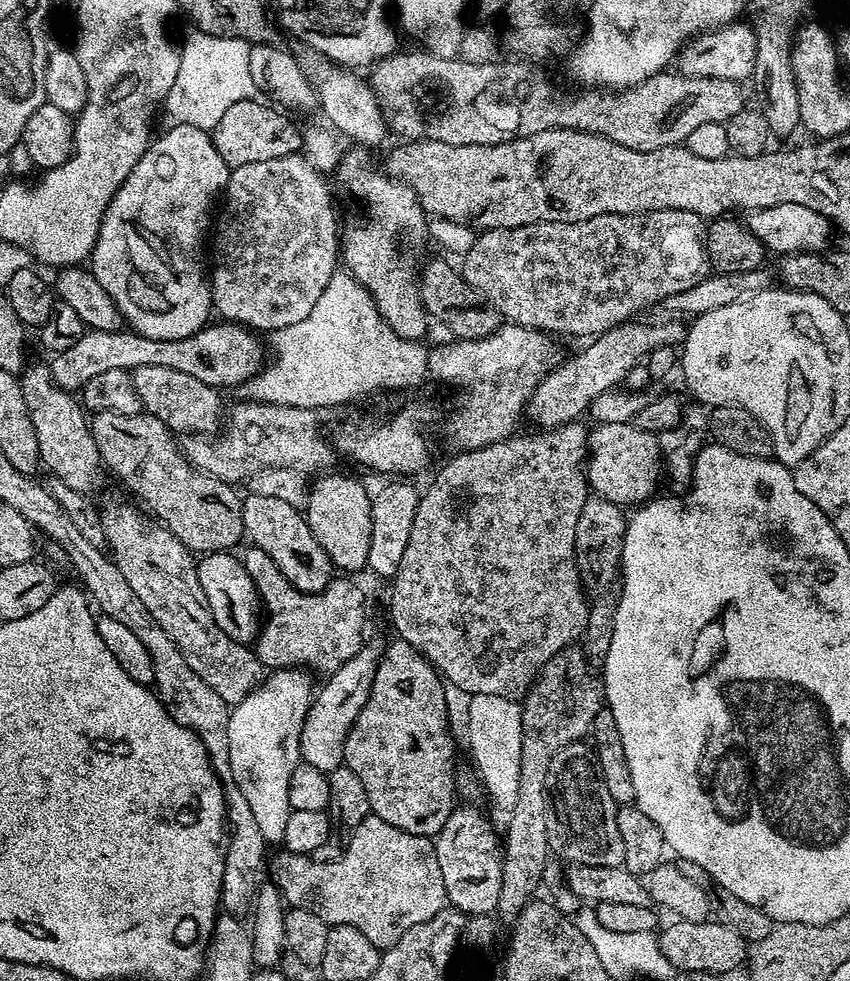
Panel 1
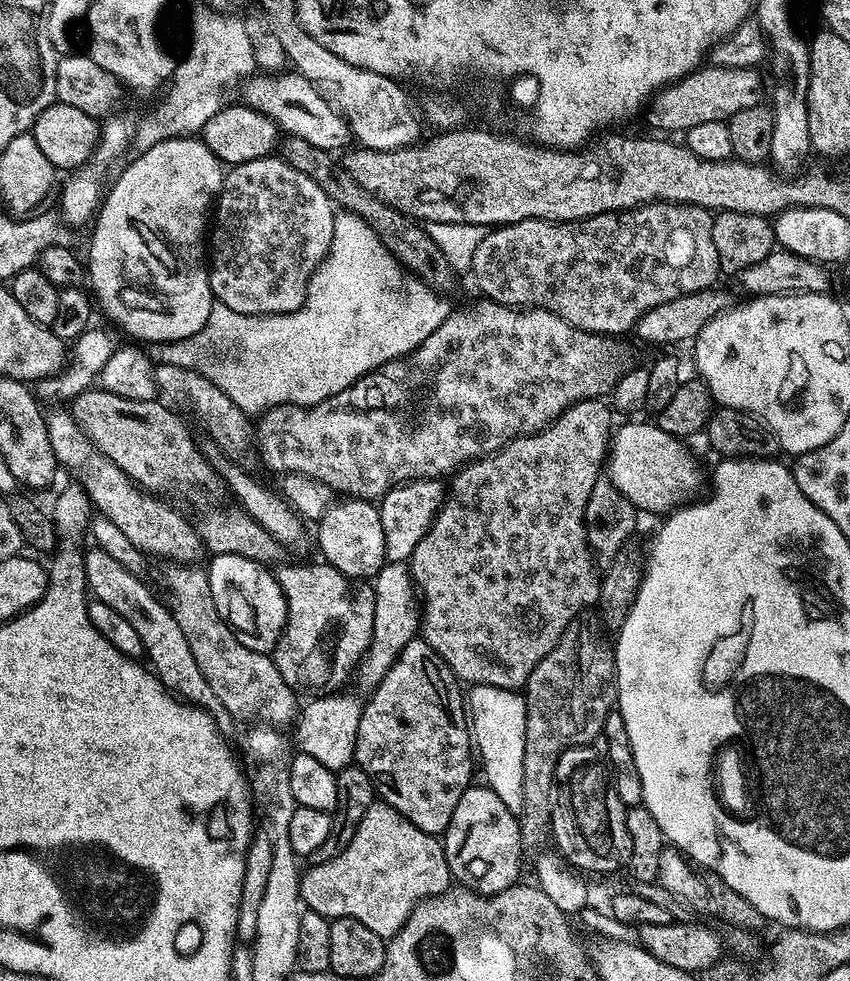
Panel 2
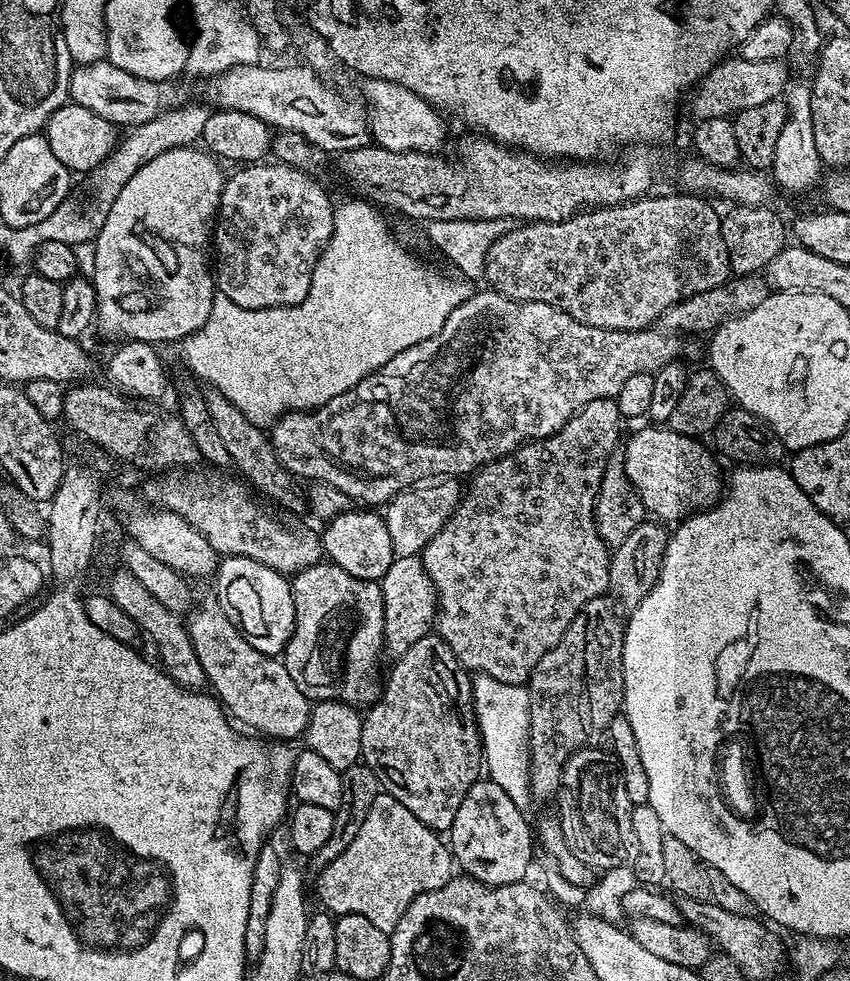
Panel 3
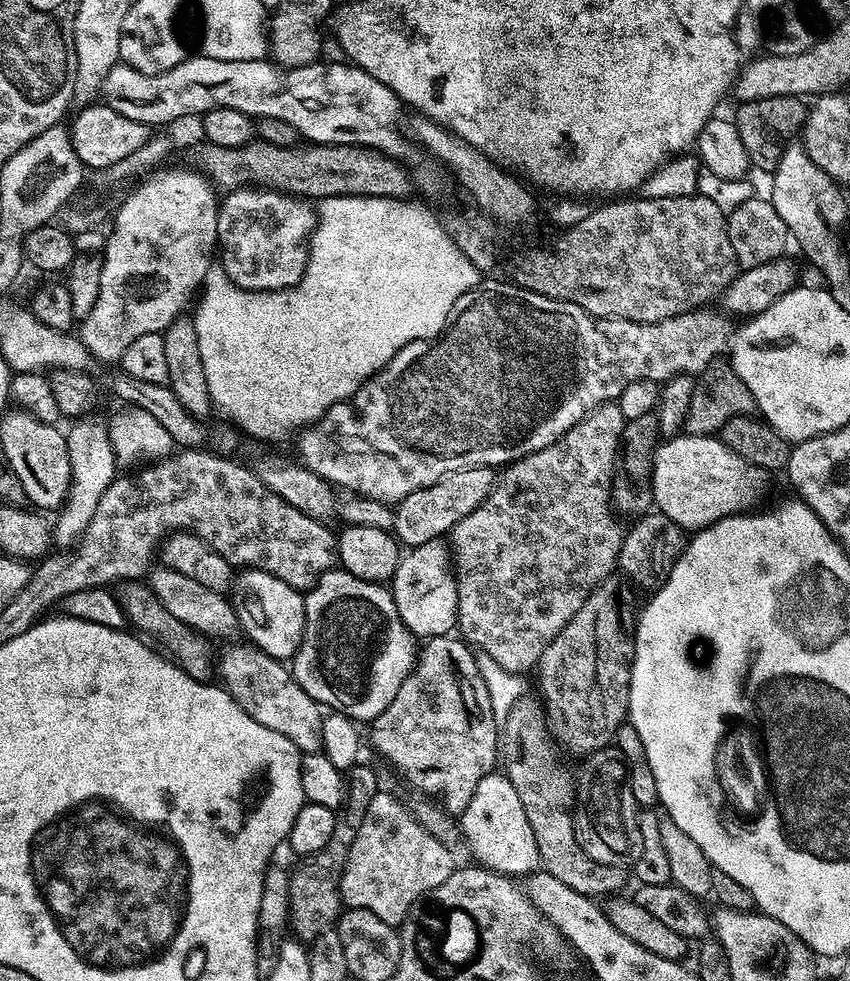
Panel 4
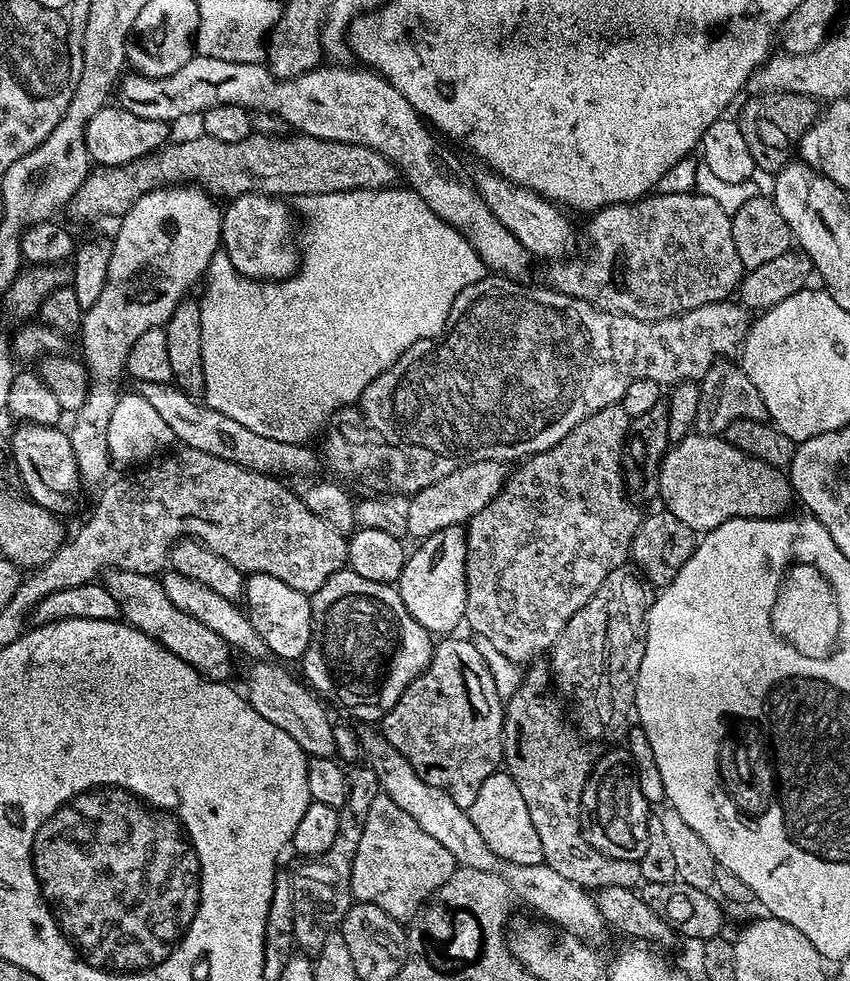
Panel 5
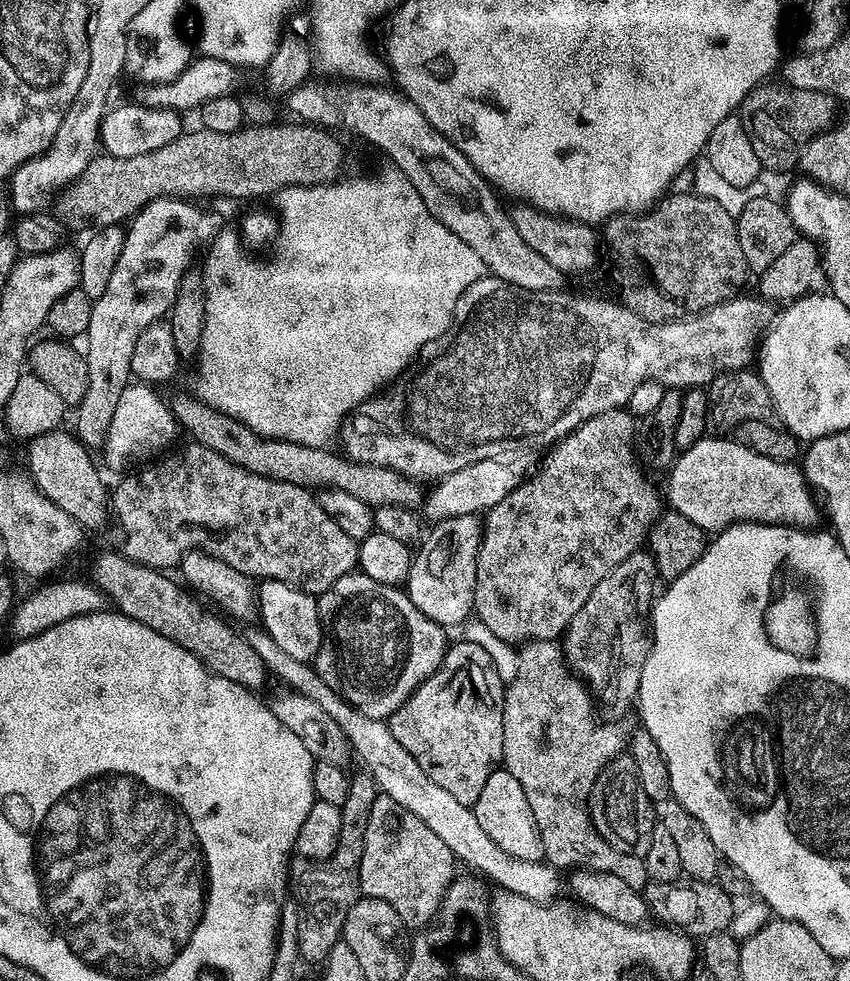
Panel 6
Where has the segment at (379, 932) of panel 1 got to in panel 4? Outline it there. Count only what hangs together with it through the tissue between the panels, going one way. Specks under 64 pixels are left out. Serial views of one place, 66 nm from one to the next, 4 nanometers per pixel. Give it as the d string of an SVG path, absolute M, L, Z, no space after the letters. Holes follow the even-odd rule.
M378 790L374 798L370 798L366 818L362 818L362 826L358 826L348 858L344 861L338 895L347 907L371 910L373 914L378 914L378 918L382 918L382 922L400 926L407 918L408 911L430 890L442 886L442 882L446 882L446 878L450 878L450 874L456 871L457 867L458 861L452 857L451 850L430 829L423 828L398 797Z

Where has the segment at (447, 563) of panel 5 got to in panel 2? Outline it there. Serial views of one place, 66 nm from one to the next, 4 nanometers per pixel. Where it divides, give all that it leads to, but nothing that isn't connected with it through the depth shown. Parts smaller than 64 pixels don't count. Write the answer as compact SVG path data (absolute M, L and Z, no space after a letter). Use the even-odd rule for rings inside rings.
M385 563L371 581L371 586L374 590L374 630L370 644L354 671L354 682L356 680L358 685L366 686L368 690L376 688L382 678L386 678L386 670L394 666L406 642L410 642L418 632L418 616L415 611L412 613L413 593L410 591L410 568L407 563Z

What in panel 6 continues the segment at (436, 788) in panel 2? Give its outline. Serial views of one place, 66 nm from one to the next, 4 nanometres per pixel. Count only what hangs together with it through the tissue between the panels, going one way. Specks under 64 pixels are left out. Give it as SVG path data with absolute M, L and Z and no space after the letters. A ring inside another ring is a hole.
M460 638L456 644L453 643L448 651L444 653L444 662L440 665L438 675L426 678L426 682L422 682L414 690L414 694L410 694L410 698L402 705L393 716L388 717L387 723L394 737L414 756L414 759L425 774L428 775L438 786L447 793L452 794L460 803L469 806L475 806L478 802L478 794L482 794L482 786L486 786L486 778L490 778L490 774L501 767L504 759L504 747L502 746L502 726L504 725L504 693L506 691L505 681L498 674L498 670L494 666L494 662L490 662L490 654L486 654L486 650L482 650L482 646L478 646L474 642Z

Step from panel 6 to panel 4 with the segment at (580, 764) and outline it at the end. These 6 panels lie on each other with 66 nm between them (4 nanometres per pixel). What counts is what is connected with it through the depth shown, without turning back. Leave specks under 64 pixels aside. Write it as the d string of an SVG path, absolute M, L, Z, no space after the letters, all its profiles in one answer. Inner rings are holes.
M539 699L519 700L512 708L502 730L502 742L506 744L506 775L518 790L530 830L534 830L534 842L538 842L538 854L543 871L549 872L558 882L570 886L583 896L601 898L616 892L624 884L619 867L611 864L596 864L576 841L572 825L574 807L574 784L564 772L552 772L552 748L548 741L546 721Z

